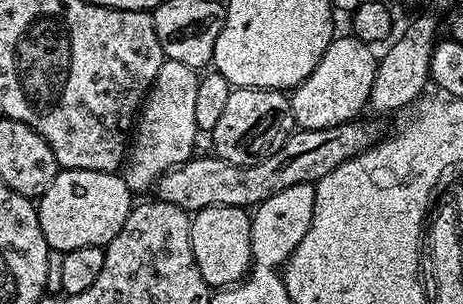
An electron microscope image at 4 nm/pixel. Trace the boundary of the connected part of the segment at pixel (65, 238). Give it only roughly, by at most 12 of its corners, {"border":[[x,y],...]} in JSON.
{"border":[[59,168],[36,201],[59,254],[105,247],[132,190],[117,172]]}

